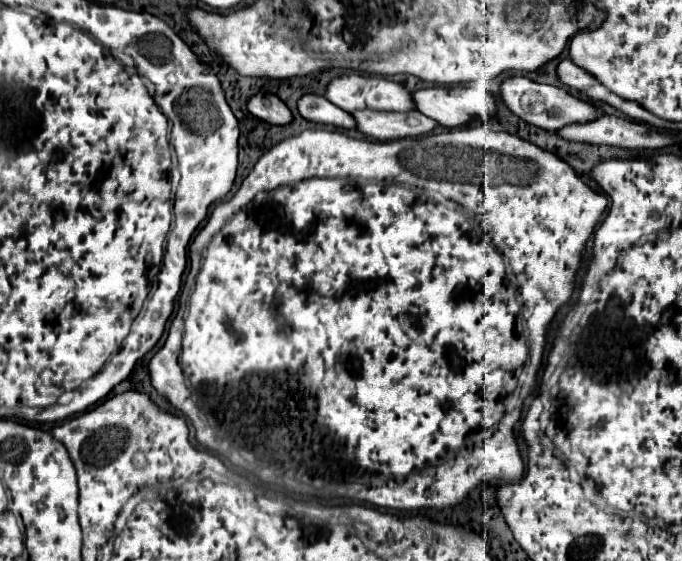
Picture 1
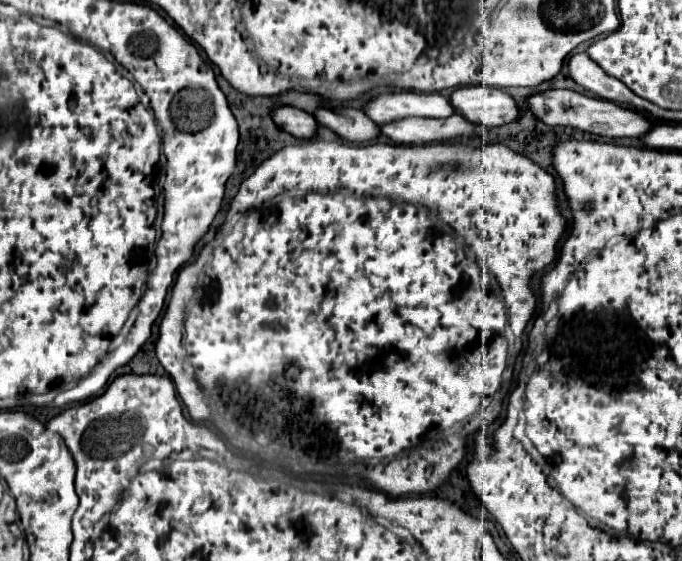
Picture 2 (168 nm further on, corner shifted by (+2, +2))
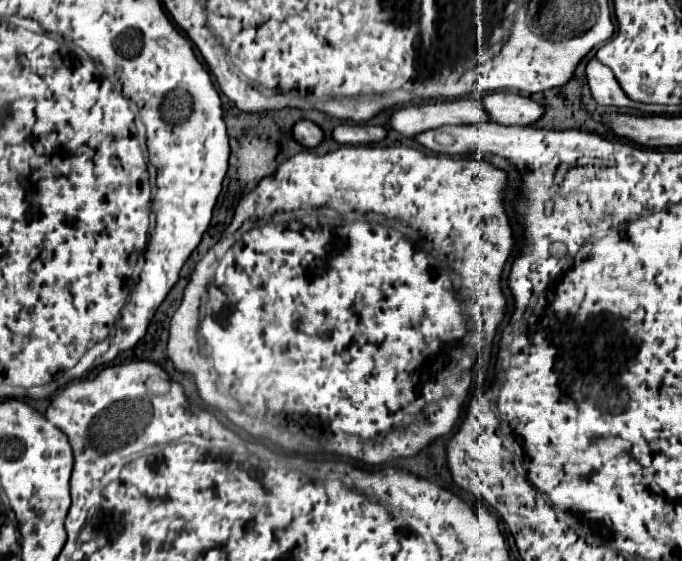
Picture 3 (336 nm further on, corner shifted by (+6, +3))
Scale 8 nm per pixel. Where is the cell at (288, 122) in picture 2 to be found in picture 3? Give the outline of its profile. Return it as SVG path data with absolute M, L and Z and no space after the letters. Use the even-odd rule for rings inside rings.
M299 121L293 127L293 137L303 147L311 149L311 147L317 147L323 141L323 131L315 123L311 123L311 121Z

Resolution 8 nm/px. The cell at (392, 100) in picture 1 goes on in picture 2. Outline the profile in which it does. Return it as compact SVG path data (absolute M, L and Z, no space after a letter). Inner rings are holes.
M385 92L371 98L363 112L375 124L387 124L393 120L401 120L407 116L423 116L423 118L447 118L455 114L449 104L447 94L443 92Z

